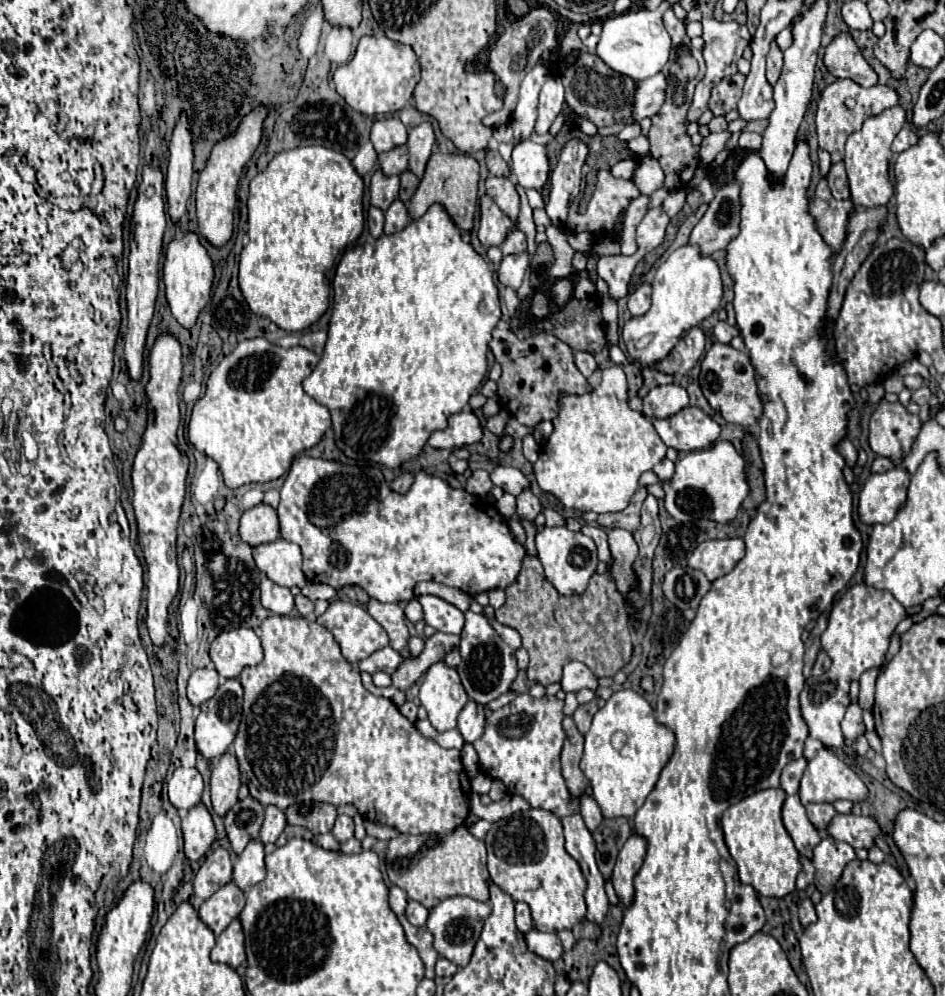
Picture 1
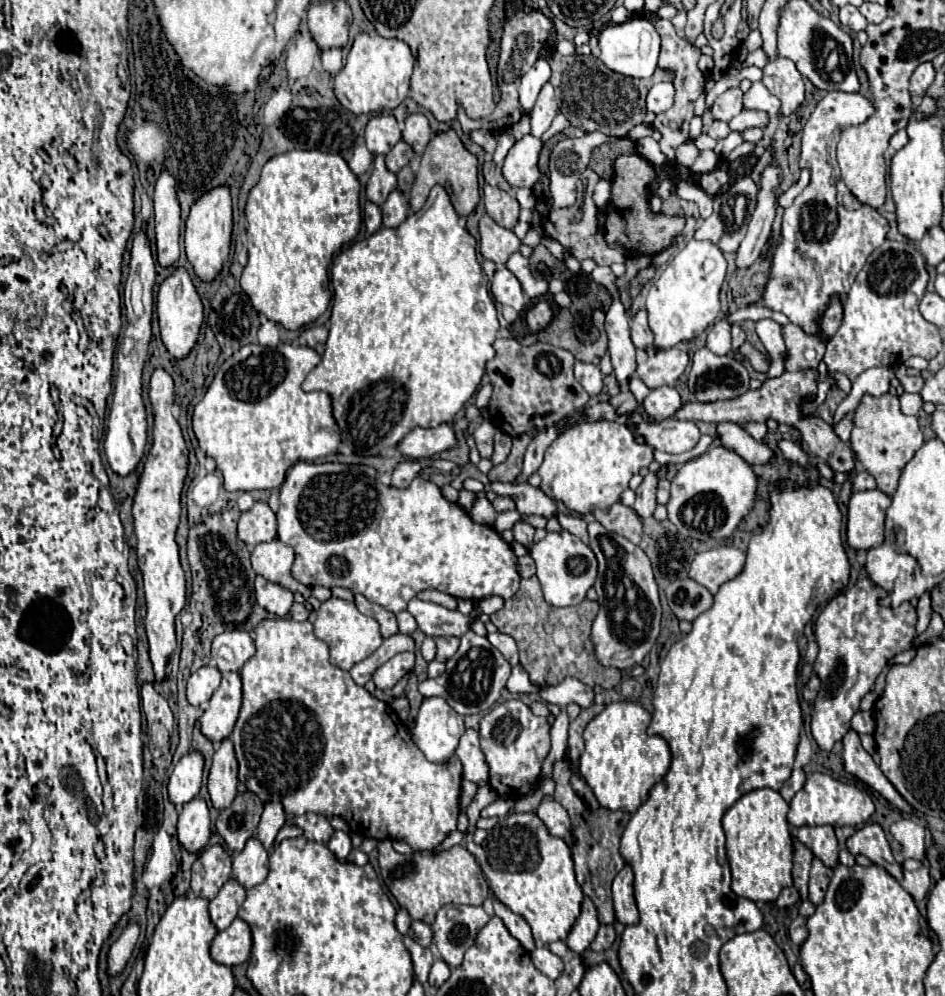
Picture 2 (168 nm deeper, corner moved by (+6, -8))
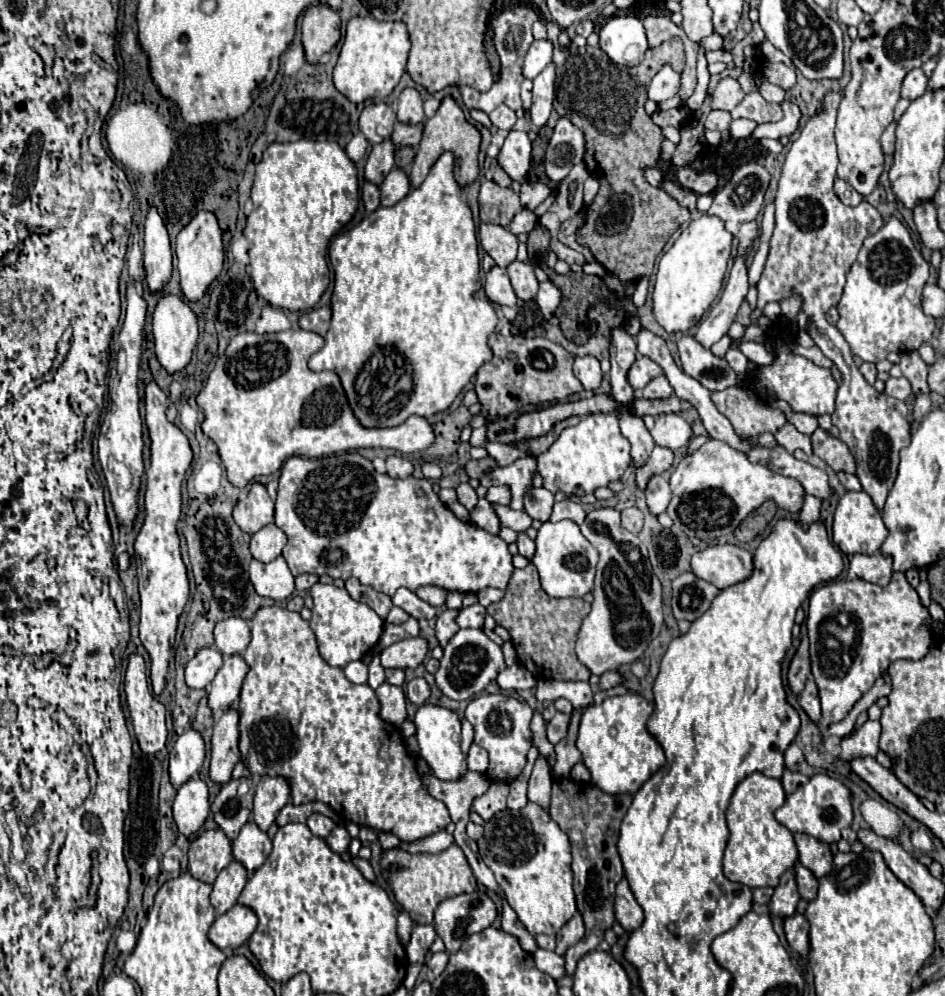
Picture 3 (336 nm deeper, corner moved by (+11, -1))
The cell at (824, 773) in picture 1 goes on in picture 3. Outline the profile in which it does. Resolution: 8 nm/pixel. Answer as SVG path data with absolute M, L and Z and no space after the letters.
M828 774L812 776L802 786L802 796L798 802L792 802L792 796L788 796L786 802L776 810L776 820L784 824L790 832L806 832L828 844L840 840L842 828L848 828L852 824L852 818L854 818L854 812L852 812L850 790L840 780L830 778Z

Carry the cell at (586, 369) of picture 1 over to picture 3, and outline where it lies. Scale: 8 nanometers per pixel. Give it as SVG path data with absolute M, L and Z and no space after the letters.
M576 356L574 358L574 374L582 382L584 390L596 390L602 380L600 362L594 356Z

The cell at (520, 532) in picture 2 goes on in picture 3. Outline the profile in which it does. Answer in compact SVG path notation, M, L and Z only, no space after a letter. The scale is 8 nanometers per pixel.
M518 532L518 540L516 540L516 544L518 544L518 552L520 552L522 556L532 558L536 546L534 546L534 540L530 540L526 532Z

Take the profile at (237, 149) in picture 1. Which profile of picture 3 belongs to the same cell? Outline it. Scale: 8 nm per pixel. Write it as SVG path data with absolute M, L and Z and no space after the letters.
M210 210L198 212L178 234L176 238L176 256L178 256L178 272L182 294L186 300L200 300L206 288L216 280L224 266L224 246L222 246L222 230L218 226L218 218Z

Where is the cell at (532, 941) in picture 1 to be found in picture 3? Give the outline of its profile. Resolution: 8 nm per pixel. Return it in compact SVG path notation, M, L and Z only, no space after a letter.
M536 948L536 952L532 954L536 966L550 974L554 980L562 980L564 978L564 958L558 956L556 952L552 950L544 950L544 948Z

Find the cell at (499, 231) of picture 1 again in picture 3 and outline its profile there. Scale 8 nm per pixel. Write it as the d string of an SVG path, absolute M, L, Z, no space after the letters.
M480 224L478 228L480 246L494 258L494 262L506 268L512 260L516 260L518 238L498 224Z

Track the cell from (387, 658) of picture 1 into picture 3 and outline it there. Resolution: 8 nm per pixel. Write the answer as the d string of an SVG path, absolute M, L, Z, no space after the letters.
M416 636L384 648L380 654L380 662L382 662L382 668L402 668L402 670L416 668L418 664L422 664L426 652L428 652L426 640Z

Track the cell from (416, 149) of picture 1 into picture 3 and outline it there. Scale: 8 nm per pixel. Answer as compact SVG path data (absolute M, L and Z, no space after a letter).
M414 88L402 90L398 98L398 122L404 124L422 124L424 112L422 112L422 98Z

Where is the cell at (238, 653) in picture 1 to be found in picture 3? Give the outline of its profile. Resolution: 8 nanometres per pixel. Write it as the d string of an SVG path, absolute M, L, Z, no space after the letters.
M232 618L232 620L222 620L214 628L214 644L224 656L238 654L242 656L250 640L250 626L246 620Z

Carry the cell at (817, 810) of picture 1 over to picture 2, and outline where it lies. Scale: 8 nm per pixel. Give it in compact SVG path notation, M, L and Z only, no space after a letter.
M823 825L823 827L799 827L797 829L797 839L811 849L811 853L823 861L823 865L827 867L837 867L839 859L839 841L835 837L833 827Z

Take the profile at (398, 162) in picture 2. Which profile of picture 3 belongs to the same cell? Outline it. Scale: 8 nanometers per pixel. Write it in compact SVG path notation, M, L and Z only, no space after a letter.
M398 122L396 128L394 128L394 134L392 134L392 142L394 142L396 150L400 150L402 146L416 148L420 144L420 138L422 138L422 124L410 126L410 124Z

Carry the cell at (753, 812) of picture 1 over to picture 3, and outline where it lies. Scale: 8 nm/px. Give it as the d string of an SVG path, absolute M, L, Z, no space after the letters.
M760 772L746 776L734 790L726 810L726 824L730 830L728 846L724 852L724 876L732 882L746 884L748 888L772 886L776 888L786 868L798 860L798 850L792 832L774 818L774 810L784 804L784 790L780 780L768 778Z

